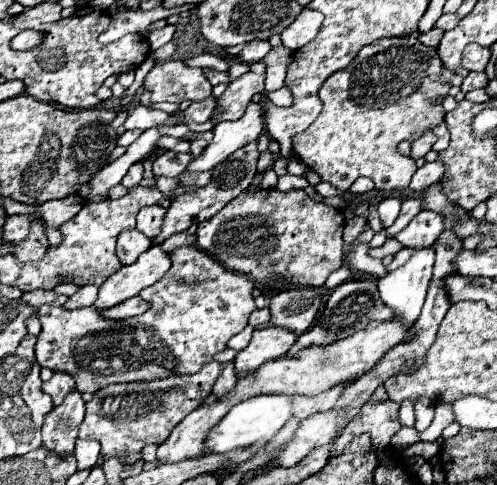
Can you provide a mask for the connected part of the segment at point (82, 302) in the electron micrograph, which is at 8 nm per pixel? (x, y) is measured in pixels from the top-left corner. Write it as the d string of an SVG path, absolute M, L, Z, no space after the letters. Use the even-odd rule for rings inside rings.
M83 285L83 287L79 287L79 291L75 295L71 295L63 307L65 309L79 309L79 307L93 305L97 301L97 289L99 287L95 287L95 285Z

